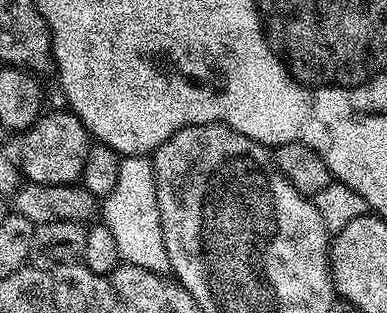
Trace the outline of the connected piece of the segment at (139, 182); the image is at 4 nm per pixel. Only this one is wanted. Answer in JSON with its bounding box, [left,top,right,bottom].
[103,156,170,275]

